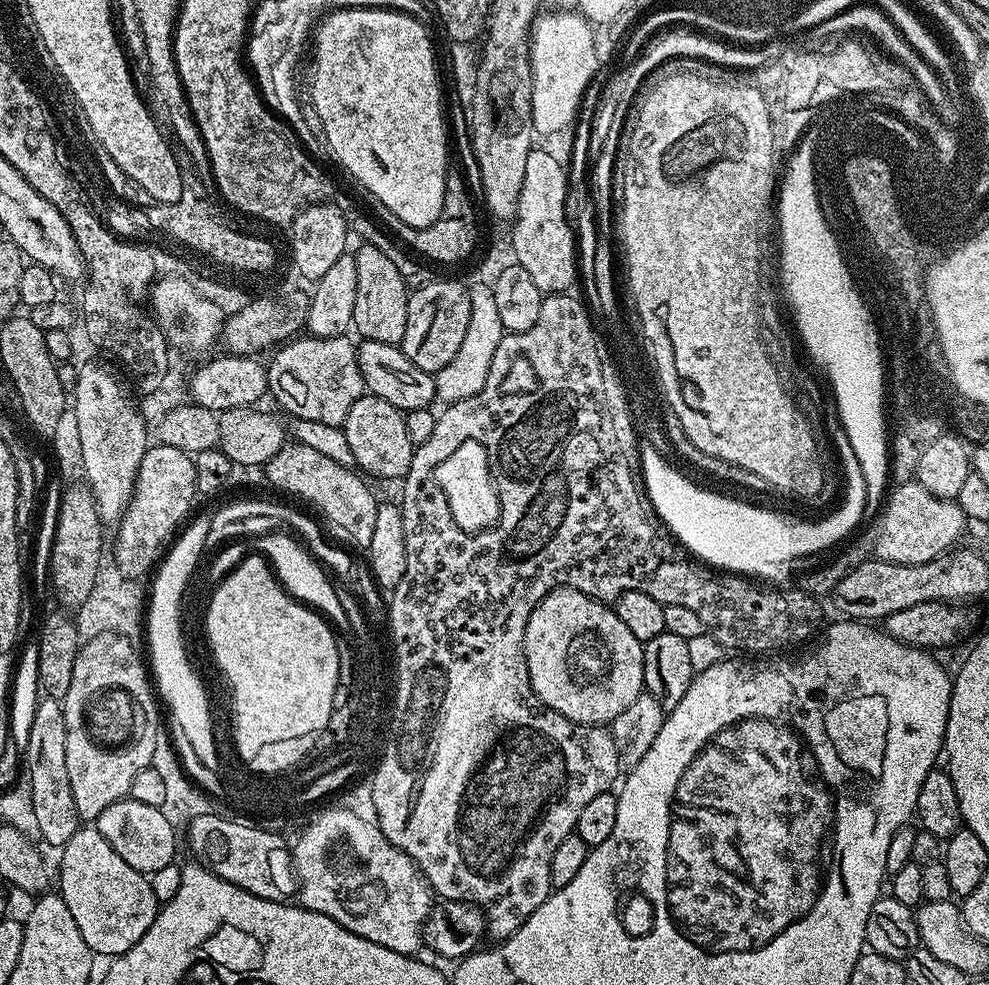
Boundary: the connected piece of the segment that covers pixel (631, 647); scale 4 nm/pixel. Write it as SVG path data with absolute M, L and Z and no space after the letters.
M567 586L558 587L550 594L546 594L546 598L542 598L542 602L538 602L536 609L529 614L524 631L524 653L526 654L528 677L540 701L576 724L611 725L612 720L618 718L618 714L622 714L622 710L626 710L626 706L630 706L630 702L634 702L634 698L638 698L644 692L644 644L642 641L634 638L634 634L630 634L628 627L622 623L622 618L618 618L615 607Z

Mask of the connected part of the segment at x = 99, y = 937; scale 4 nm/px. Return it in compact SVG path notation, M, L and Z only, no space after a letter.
M81 826L59 849L60 888L58 894L66 902L74 922L86 938L86 946L97 957L120 956L134 946L150 930L158 911L158 903L151 889L149 877L134 870L102 838L94 826Z

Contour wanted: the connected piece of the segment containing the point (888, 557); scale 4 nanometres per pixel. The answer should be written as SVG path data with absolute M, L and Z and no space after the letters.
M897 484L891 489L879 517L880 533L874 553L875 559L887 563L928 563L948 552L964 532L966 521L955 500L943 500L921 484Z

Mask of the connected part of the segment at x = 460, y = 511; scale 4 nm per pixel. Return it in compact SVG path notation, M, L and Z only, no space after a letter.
M465 439L453 453L436 468L435 480L446 496L455 524L469 535L487 531L500 518L499 489L488 471L488 451L476 439Z

